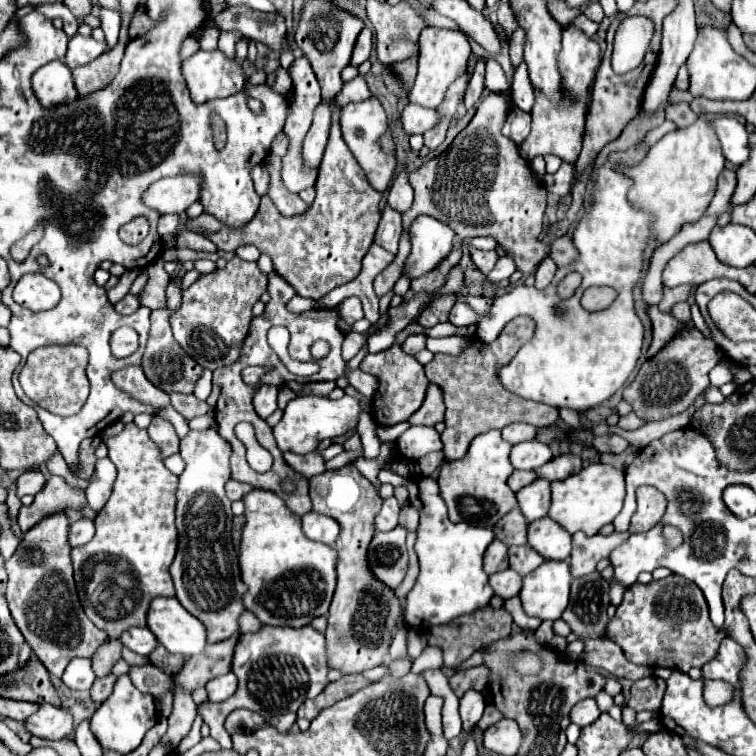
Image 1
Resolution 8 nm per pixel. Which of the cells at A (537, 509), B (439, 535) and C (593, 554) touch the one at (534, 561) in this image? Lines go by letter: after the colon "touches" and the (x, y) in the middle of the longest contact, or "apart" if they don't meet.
A: apart
B: apart
C: apart

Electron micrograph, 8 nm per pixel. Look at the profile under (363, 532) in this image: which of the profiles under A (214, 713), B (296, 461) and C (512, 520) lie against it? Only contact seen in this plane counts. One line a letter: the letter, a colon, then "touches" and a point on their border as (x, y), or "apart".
A: touches (325, 652)
B: touches (318, 474)
C: apart

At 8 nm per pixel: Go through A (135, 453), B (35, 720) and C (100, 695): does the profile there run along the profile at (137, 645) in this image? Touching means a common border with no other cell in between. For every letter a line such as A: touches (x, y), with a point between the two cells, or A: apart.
A: touches (130, 627)
B: apart
C: apart

